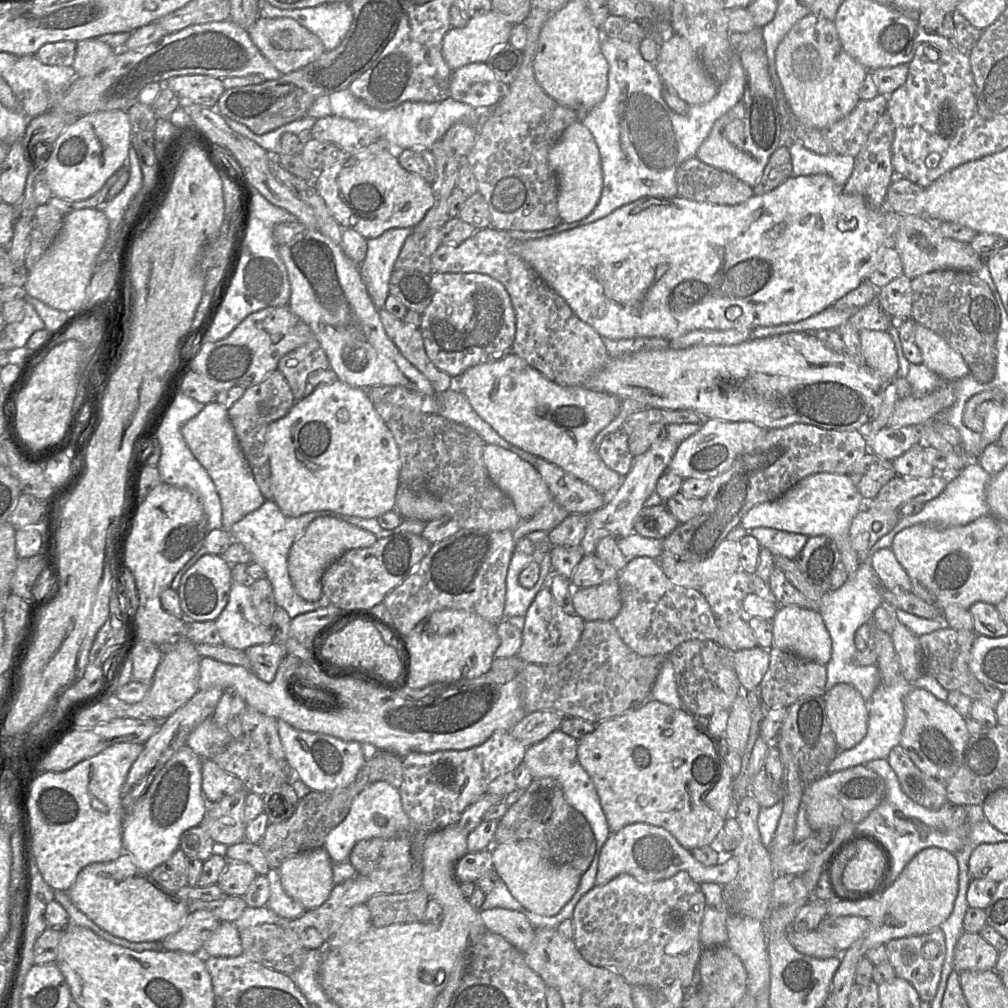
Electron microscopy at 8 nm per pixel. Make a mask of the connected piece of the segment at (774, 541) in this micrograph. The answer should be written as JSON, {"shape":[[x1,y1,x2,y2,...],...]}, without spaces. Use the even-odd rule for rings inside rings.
{"shape":[[756,527,749,533,773,555,781,555,790,560,796,560,809,538,803,534,767,527]]}

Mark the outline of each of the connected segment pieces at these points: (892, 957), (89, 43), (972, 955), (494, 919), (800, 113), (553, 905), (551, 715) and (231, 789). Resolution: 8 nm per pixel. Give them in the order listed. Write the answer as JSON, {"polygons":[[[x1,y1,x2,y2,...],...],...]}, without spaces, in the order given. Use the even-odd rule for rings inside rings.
{"polygons":[[[938,927,926,934,890,940,886,943,889,962,896,976,913,985,920,999,932,1002,941,979,941,972,946,956,946,943,943,930]],[[97,38,77,42,76,55,72,67,79,77,93,76,107,67,115,50]],[[964,932,954,952,954,971,994,970,1000,952,988,943,980,933]],[[492,908,480,912,486,929,502,936,514,947,525,953,535,937,535,927,518,911]],[[812,12,797,21,779,43,775,52,776,71,791,115,801,124,823,130,847,116,860,100,859,92,869,72,841,46,834,21]],[[517,840,492,845,493,868,513,897,529,911,554,916,570,901,578,889,581,875,570,865,552,862,543,848,533,840]],[[538,710,527,714,509,732,515,739,529,747,557,730,564,717,556,711]],[[202,759,202,792,209,803,235,794,244,786,235,775,218,766,212,759]]]}

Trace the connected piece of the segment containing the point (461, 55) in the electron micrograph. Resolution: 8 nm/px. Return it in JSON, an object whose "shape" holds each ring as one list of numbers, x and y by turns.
{"shape":[[490,10,471,17,463,27,451,27,442,40,442,54,452,71,475,62,485,62,495,48,509,43,513,25,500,13]]}

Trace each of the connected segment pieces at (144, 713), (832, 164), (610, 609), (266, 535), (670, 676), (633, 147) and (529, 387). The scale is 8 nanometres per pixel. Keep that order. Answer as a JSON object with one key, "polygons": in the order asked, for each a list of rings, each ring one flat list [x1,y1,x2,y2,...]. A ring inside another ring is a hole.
{"polygons":[[[181,639,172,646,159,646,167,647,163,651,163,657,155,670,155,674,150,684,149,690,145,697,134,704,128,704,112,696,111,699,104,703,109,704,118,718,141,718,141,719,155,719,162,721,173,714,177,709,187,703,199,690,199,675,200,675,200,660,201,656,196,650,196,645,188,639]],[[797,140,791,144,789,150,792,158,792,176,827,174,839,187,846,184,855,164,852,156,837,153,817,154]],[[617,578,588,588,573,589,575,612,585,621,612,621,622,607]],[[266,500,257,510,247,514,240,521,236,522,231,527,230,533,235,541,242,543,251,553,253,562,259,564,264,569,266,578,272,584,277,606,283,608,291,619,330,604,329,599,324,594,315,602,308,602,302,599,296,593,288,572,288,555,291,546,304,533,309,524,318,517,333,517,338,520,343,520,351,525,371,532,377,539,404,532,421,535,426,523,428,523,421,522,420,520,403,520,398,527,387,530,380,526,377,518,365,519,343,515,333,511,310,512,293,518,283,515,273,500]],[[665,656,662,661,661,668,652,686,650,695,657,701,690,714,701,725,708,727,709,717,692,713,682,702,677,691,674,668,667,656]],[[602,37,601,52,609,65,607,91,602,101,579,121,593,135,600,154,602,191,597,205,581,220,561,222,536,233,514,233,511,234,513,240,533,240,574,229,604,218,617,208,643,197,677,196,678,167,688,158,696,157,714,122,744,95,746,73,738,53,733,52,728,77,719,85,714,98,701,105,690,105,686,114,678,114,663,99,663,79,655,63,643,58,639,45,640,42]],[[512,352,498,360,470,367,455,380,455,387,467,398,474,411,512,445,556,465,607,497,621,483,623,477,605,465,593,446,596,435,618,414,620,398,585,387,558,385]]]}

